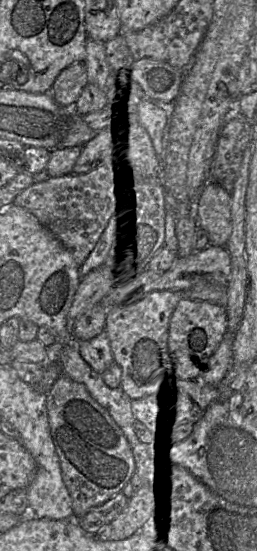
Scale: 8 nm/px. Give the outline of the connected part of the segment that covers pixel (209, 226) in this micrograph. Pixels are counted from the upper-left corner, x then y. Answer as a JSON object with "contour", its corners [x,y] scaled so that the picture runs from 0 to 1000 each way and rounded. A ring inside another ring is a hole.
{"contour":[[[809,332],[763,377],[763,405],[809,430],[809,445],[879,448],[899,425],[899,356],[852,336]]]}

